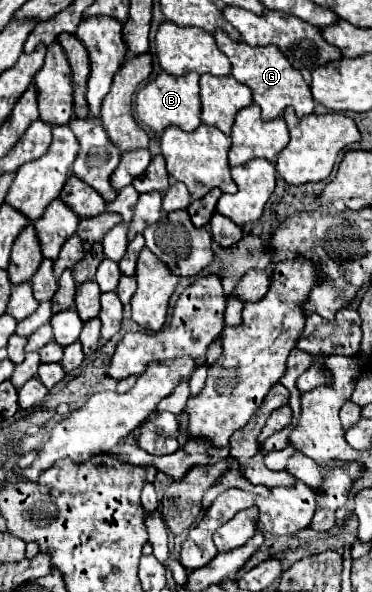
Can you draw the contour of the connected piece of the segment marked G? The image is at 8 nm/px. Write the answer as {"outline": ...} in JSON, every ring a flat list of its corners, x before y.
{"outline":[[224,31,214,33,218,49,230,59,232,63,232,77,252,89,254,103,262,109,262,119,272,121,284,113,286,107,292,107,296,111,296,117,306,117,314,111,314,99,310,93,310,85,304,81,302,73,296,71,288,59,280,53,278,47,250,47,246,43,232,41]]}

